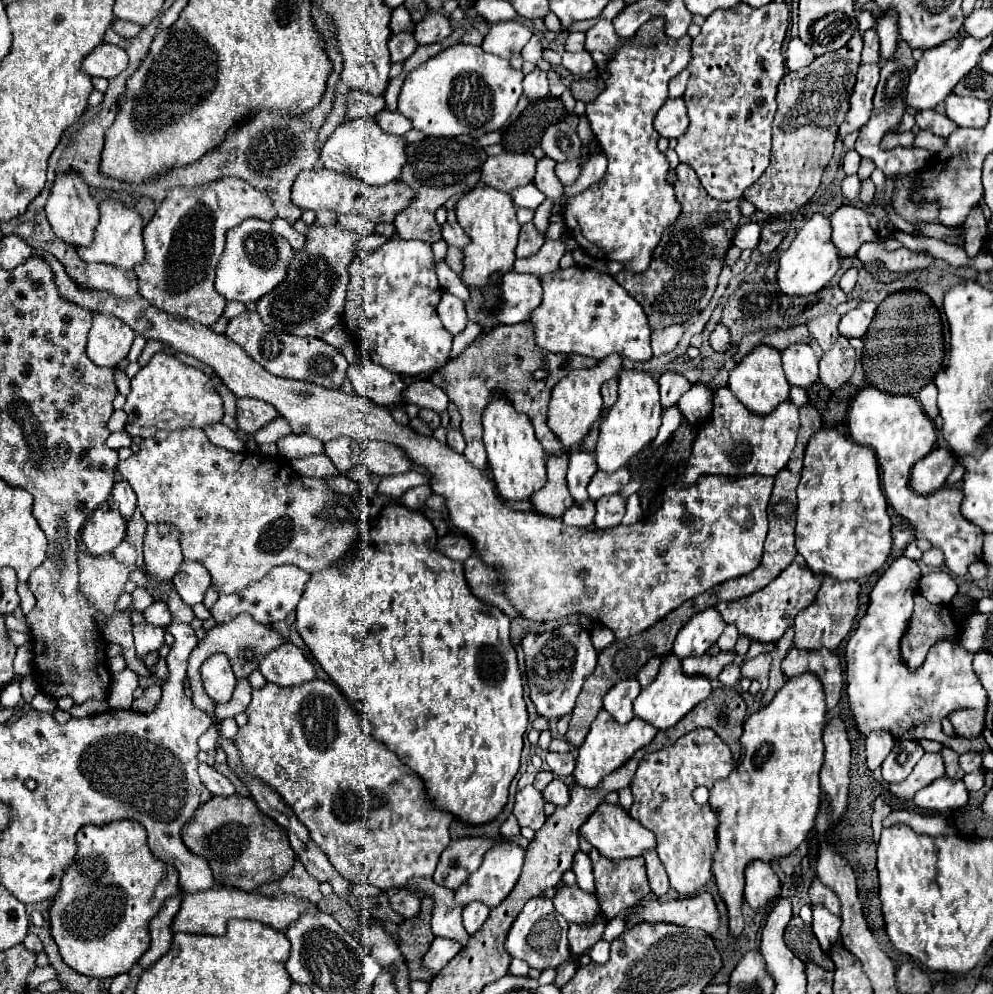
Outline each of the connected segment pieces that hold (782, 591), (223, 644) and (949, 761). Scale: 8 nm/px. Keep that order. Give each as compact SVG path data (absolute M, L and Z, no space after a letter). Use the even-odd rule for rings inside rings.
M798 554L796 560L778 574L774 582L770 582L760 592L754 592L746 598L740 598L736 602L718 602L714 608L722 614L722 618L728 624L734 624L740 634L748 636L754 642L776 642L782 638L782 634L794 624L794 618L800 610L808 608L818 594L818 588L822 584L820 574L812 574L806 560Z
M240 614L240 616L236 616L234 620L230 620L230 622L226 622L226 624L218 624L218 626L214 626L212 630L208 630L206 638L204 638L202 642L198 642L198 646L192 650L192 654L190 654L190 664L188 664L188 678L190 678L190 688L192 688L192 700L198 700L198 708L200 708L202 712L206 712L206 714L212 716L212 722L214 722L218 734L220 734L220 720L214 716L214 702L212 702L212 700L202 692L202 688L200 688L200 664L202 664L208 656L212 656L212 654L216 654L216 652L224 652L224 654L230 658L230 662L242 664L242 668L246 668L246 676L250 676L250 672L252 672L254 668L258 668L258 662L260 662L270 650L278 648L280 644L284 644L284 636L282 636L278 630L274 630L274 628L268 626L268 624L258 624L252 616Z
M942 748L942 758L944 758L944 770L948 778L962 778L964 772L958 766L958 754L952 752L950 748Z

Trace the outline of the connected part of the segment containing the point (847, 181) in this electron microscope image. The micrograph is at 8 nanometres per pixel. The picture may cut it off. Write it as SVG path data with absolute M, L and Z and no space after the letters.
M856 174L846 176L846 178L842 180L842 192L844 192L844 196L846 196L848 200L852 200L852 202L856 202L856 200L858 200L860 180L858 180L858 176L856 176Z

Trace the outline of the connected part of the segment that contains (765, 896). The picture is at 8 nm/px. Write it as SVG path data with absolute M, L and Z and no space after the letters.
M752 862L746 868L746 890L744 898L752 910L772 906L782 894L782 882L766 862Z

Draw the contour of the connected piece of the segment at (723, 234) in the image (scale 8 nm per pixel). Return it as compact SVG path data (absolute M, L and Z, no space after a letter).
M686 164L676 166L674 192L678 196L678 202L682 204L682 212L678 216L678 222L666 228L662 244L654 248L650 270L620 270L614 274L616 282L622 284L622 288L626 288L630 296L634 296L636 302L642 306L652 330L662 330L672 324L684 324L688 322L688 318L698 316L708 306L740 220L738 200L720 202L710 198L694 170L686 168Z

